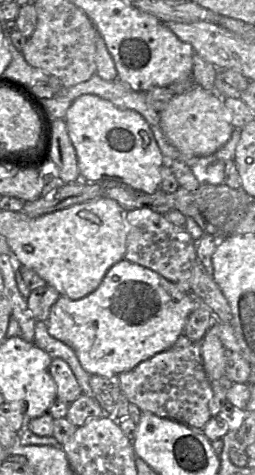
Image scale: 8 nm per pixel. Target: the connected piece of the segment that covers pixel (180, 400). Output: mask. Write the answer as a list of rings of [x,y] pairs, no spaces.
[[[184,334],[168,350],[154,355],[131,371],[118,376],[121,394],[142,413],[150,412],[183,423],[193,430],[203,429],[211,418],[211,381],[204,370],[200,342],[191,341]]]

